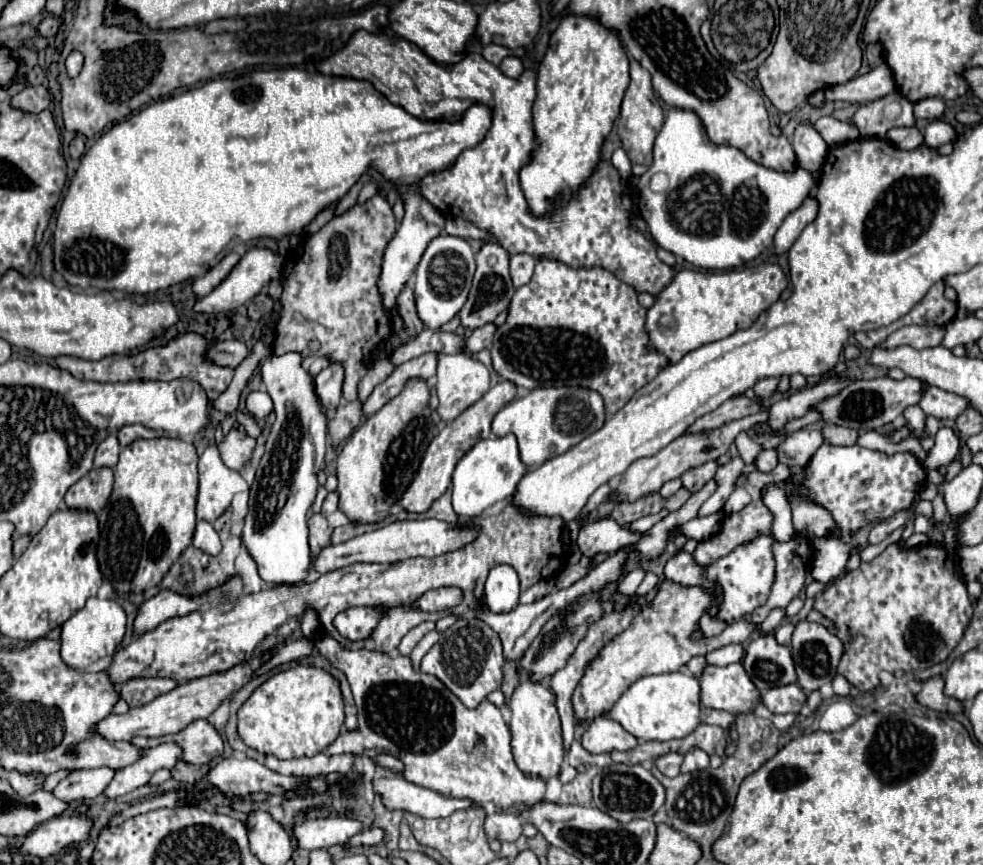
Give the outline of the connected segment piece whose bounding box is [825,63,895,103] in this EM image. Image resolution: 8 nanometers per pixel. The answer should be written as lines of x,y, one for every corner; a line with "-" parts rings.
881,63
875,69
871,69
869,73
853,77
845,85
825,89
825,97
829,101
841,99
841,101
849,101
849,103
865,103
865,101
881,99
881,97
889,95
891,91
895,91
893,73
887,67
887,63

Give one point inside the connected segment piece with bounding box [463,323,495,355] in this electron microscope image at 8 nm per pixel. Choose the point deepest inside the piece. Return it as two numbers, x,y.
481,339

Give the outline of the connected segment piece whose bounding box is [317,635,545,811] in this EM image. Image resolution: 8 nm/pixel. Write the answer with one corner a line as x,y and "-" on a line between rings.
325,635
317,641
317,651
329,659
329,663
337,669
341,669
353,689
353,697
357,703
357,717
359,717
359,729
357,731
345,731
341,733
329,747
327,755
339,755
339,753
351,753
355,757
365,755
369,759
375,759
377,755
393,755
403,761
403,777
415,785
429,787
433,791
441,791
443,795
457,795
467,797
477,803
495,803
501,809
525,809
533,803
543,799
545,793
545,781
523,775
519,767
515,765
513,753
511,753
511,733
509,727
501,715
501,711
489,703
483,701
475,709
467,709
457,695
453,695
435,675
417,673
413,671
409,657
387,657
385,653
377,651
347,651
343,649
333,637

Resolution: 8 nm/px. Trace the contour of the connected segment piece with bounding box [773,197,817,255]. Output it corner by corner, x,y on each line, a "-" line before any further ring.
813,197
805,199
805,203
787,215
783,225
777,229
775,239
773,239
773,251
777,255
789,251
789,247
795,243
797,235
813,221
813,215
817,215
817,203
813,203

